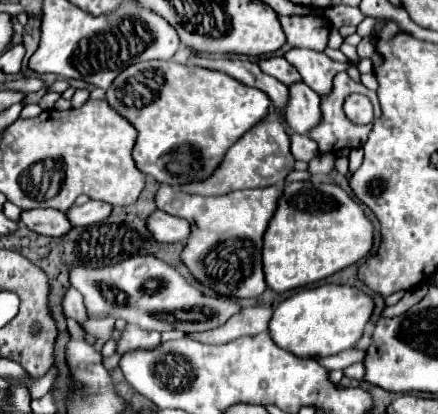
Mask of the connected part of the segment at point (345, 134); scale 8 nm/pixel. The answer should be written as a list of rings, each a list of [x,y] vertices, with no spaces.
[[[338,72],[338,74],[336,74],[336,78],[334,78],[332,92],[320,98],[320,110],[322,110],[322,118],[320,118],[320,122],[318,122],[318,124],[316,124],[316,126],[314,126],[314,128],[308,132],[308,136],[310,136],[312,140],[316,140],[316,144],[318,144],[320,152],[338,152],[340,148],[360,148],[360,146],[364,146],[364,144],[366,144],[366,138],[368,138],[370,130],[372,130],[372,124],[358,126],[358,124],[350,122],[350,120],[346,118],[344,110],[342,110],[342,102],[344,102],[344,98],[346,98],[348,94],[352,94],[352,92],[366,94],[366,96],[372,100],[372,104],[374,104],[374,116],[380,116],[380,104],[378,104],[376,92],[370,92],[370,90],[364,86],[364,84],[354,82],[354,80],[352,80],[352,78],[350,78],[346,72]]]

